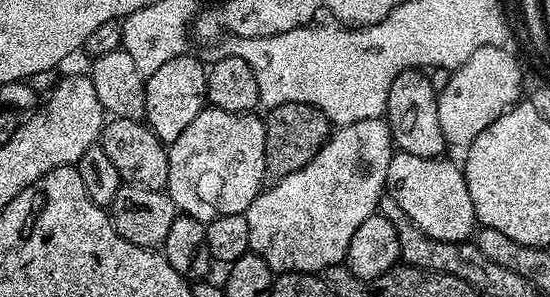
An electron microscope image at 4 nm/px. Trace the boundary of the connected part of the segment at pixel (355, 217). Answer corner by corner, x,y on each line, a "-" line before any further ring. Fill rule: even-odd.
330,148
327,149
328,154
319,150
314,160
306,164
306,168
298,168
298,172
273,181
271,185
261,190
246,211
250,224
249,251
257,254
273,272
299,270
301,274
308,276
313,272
322,272
328,266
341,265
348,257
350,240
354,240
354,232
362,228
362,224
368,217
377,213
378,207
374,204
374,196
336,196
334,160
332,160
334,152
330,152
-
344,198
360,204
336,204
336,200
344,200

